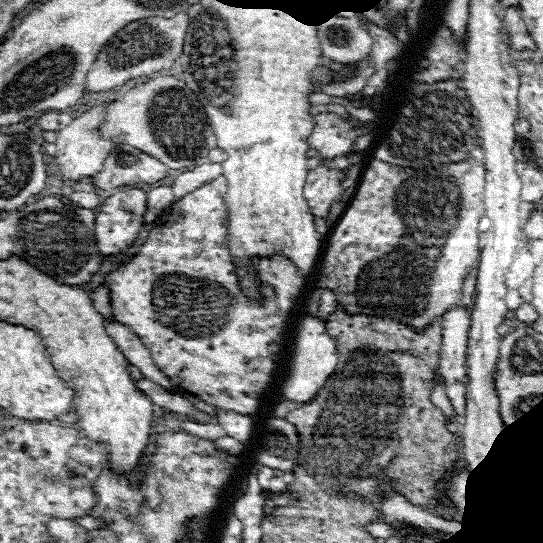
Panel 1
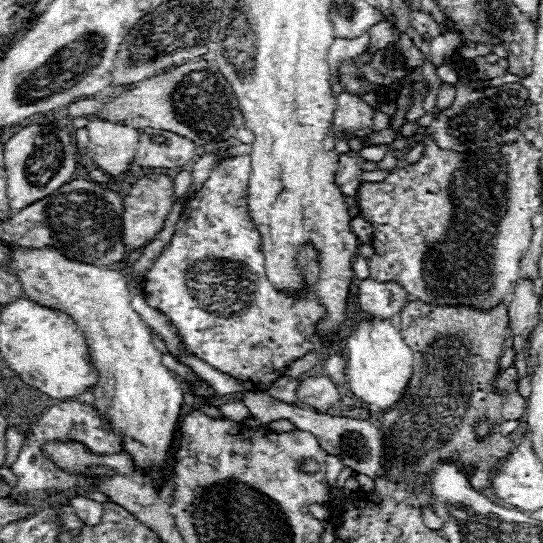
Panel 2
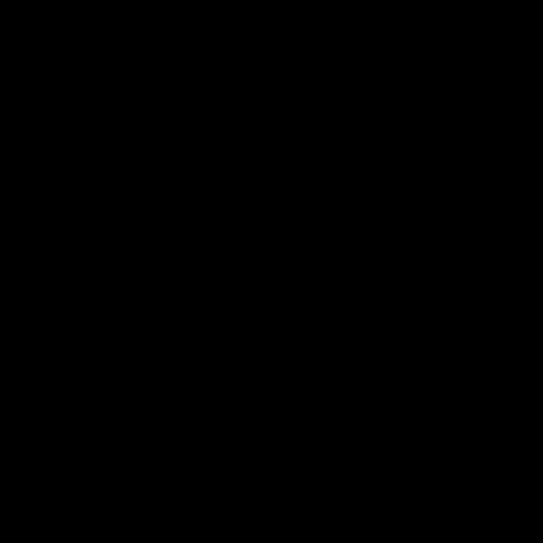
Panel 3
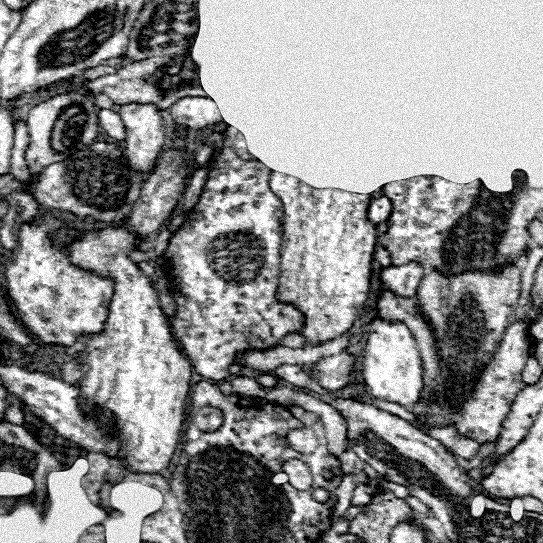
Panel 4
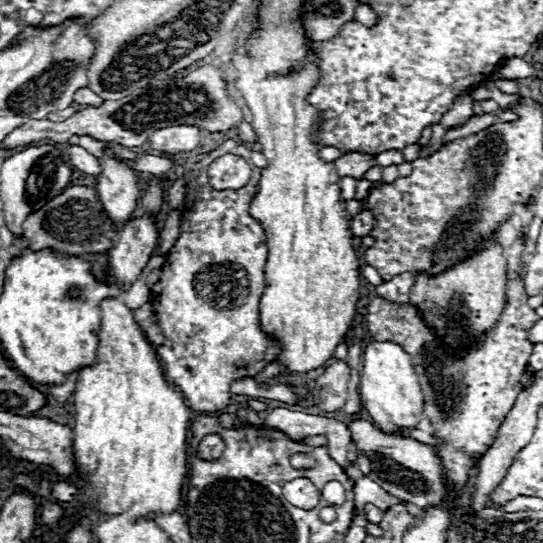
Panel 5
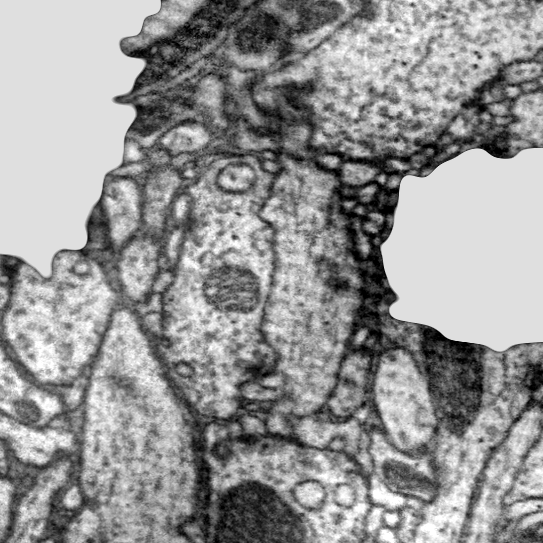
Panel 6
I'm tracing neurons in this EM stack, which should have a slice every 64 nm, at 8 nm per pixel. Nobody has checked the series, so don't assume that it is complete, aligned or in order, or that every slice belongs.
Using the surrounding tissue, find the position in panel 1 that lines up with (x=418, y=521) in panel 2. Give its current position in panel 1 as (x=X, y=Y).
(x=351, y=526)

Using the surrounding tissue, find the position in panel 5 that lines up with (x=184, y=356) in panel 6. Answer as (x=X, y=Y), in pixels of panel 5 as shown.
(x=176, y=351)

